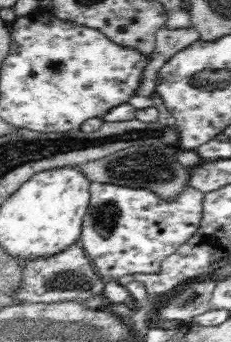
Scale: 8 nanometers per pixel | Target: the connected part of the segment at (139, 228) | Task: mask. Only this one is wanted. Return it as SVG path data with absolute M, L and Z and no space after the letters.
M90 182L90 205L83 218L78 244L105 280L135 273L155 274L160 264L199 228L205 193L185 186L175 200L163 200L146 188Z

